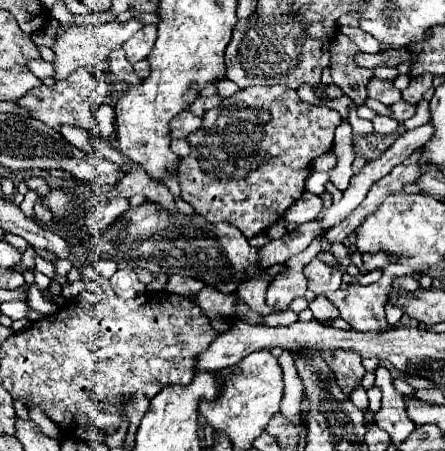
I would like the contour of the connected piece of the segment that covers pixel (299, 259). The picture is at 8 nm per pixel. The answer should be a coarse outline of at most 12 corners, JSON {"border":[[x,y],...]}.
{"border":[[324,232],[286,262],[268,286],[266,304],[286,312],[304,296],[302,268],[320,252]]}

